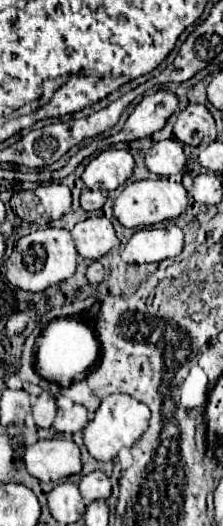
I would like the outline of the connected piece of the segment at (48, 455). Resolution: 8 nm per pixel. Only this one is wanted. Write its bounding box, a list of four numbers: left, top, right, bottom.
[24,440,82,482]

